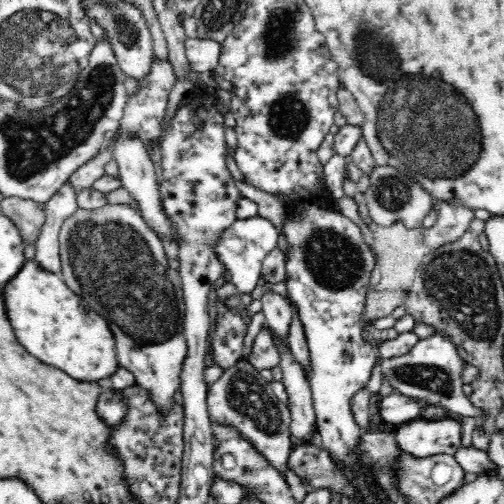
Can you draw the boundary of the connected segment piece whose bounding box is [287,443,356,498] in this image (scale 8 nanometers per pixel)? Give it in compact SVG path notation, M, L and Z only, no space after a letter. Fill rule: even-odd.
M302 444L293 448L287 468L294 470L309 492L317 488L331 488L331 492L339 492L349 498L356 496L356 489L344 471L336 467L329 452L318 444Z

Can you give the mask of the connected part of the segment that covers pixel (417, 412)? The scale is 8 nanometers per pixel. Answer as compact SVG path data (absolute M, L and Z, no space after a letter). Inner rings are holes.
M393 392L390 396L376 400L378 412L385 422L403 424L422 418L422 410L430 403L424 399L414 399Z

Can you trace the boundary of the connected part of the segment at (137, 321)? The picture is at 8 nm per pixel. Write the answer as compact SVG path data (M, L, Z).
M127 203L108 204L100 208L95 208L94 210L86 210L78 207L78 210L64 221L60 232L58 232L58 240L60 240L60 261L62 263L62 270L59 276L63 278L64 283L66 283L72 292L78 296L82 296L92 308L96 308L96 312L98 312L100 316L104 316L104 318L108 320L110 330L113 332L115 338L115 351L119 366L127 368L133 373L137 385L144 388L148 392L148 395L150 395L150 400L156 403L156 410L160 411L162 415L165 415L165 412L169 411L172 404L175 403L174 394L180 390L180 384L182 384L180 374L182 374L181 370L187 355L187 342L185 334L183 333L183 319L186 310L180 274L178 269L174 270L174 268L170 268L163 248L164 244L158 239L158 235L146 224L146 221L141 215L136 212L136 209L130 207Z

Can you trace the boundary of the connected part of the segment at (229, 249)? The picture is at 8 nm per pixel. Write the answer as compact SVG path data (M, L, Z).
M260 215L246 220L236 219L219 238L220 240L216 240L216 257L232 275L231 283L236 285L238 291L251 294L262 278L264 258L278 246L276 226Z

